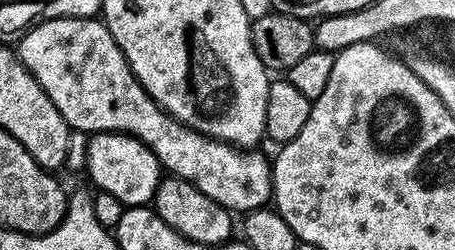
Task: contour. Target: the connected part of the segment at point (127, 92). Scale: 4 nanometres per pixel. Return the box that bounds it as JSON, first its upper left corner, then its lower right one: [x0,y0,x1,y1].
[18,17,273,215]

